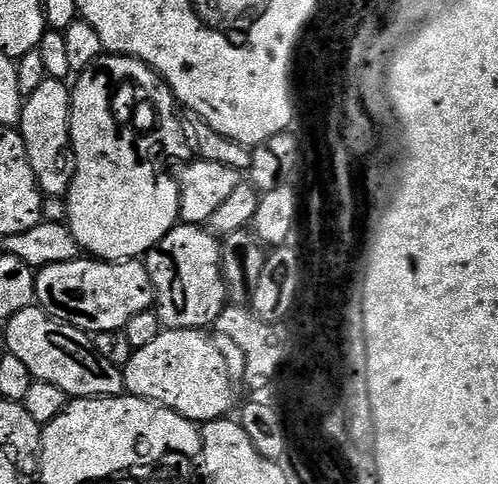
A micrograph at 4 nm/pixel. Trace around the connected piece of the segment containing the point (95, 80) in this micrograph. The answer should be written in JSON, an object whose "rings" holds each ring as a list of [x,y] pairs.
{"rings":[[[109,54],[95,59],[101,70],[93,70],[93,74],[80,71],[76,75],[77,83],[72,83],[73,99],[71,100],[71,140],[77,161],[77,171],[67,195],[65,207],[69,213],[67,225],[75,240],[86,255],[107,262],[123,262],[137,260],[149,253],[149,249],[167,232],[178,225],[181,217],[179,200],[181,188],[178,179],[169,170],[161,174],[157,166],[137,166],[137,142],[133,142],[133,134],[121,134],[117,126],[113,126],[113,118],[109,118],[109,90],[121,82],[121,78],[137,78],[149,94],[157,94],[161,102],[169,102],[173,93],[157,90],[157,80],[161,75],[156,74],[144,62],[137,58],[123,58],[119,54]]]}

